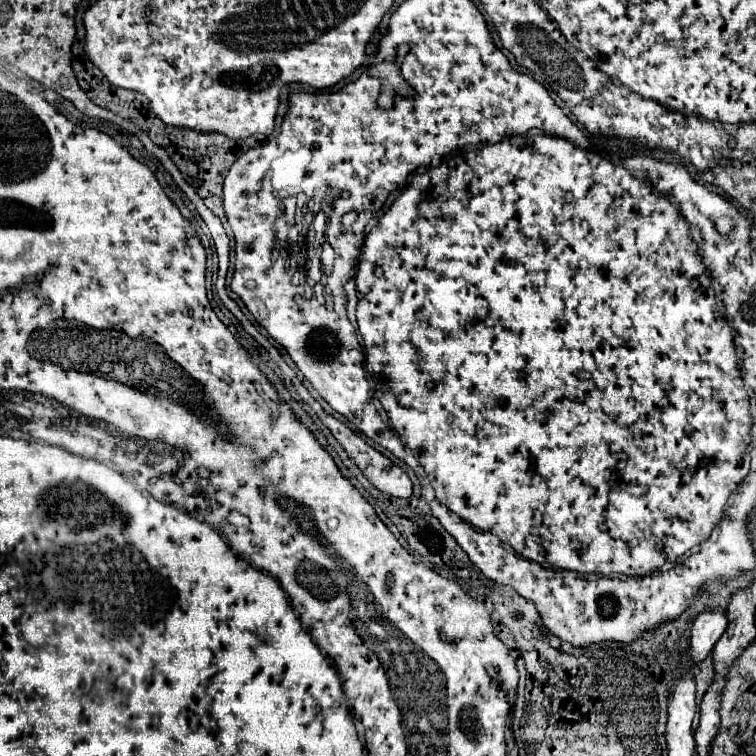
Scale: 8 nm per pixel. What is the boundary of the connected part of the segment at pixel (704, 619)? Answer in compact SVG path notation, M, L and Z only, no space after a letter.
M716 609L716 611L700 613L690 629L688 659L694 665L700 665L710 655L716 641L722 637L724 629L726 629L726 613L724 611Z

